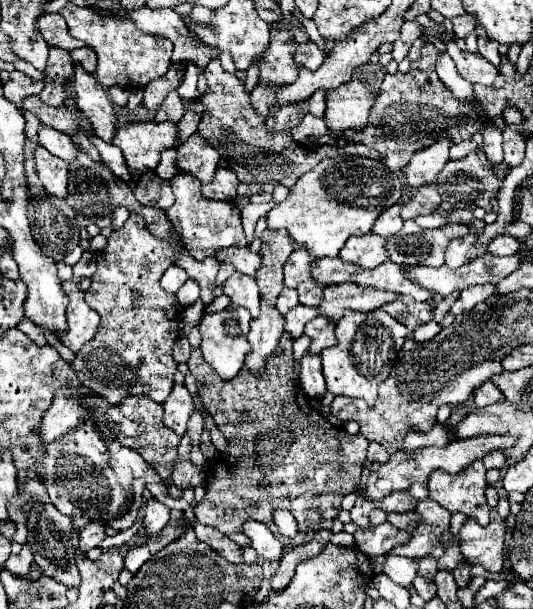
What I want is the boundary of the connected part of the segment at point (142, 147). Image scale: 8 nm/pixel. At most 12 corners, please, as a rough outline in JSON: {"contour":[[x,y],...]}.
{"contour":[[138,126],[118,130],[112,144],[126,158],[132,174],[154,170],[160,152],[174,146],[154,146]]}

